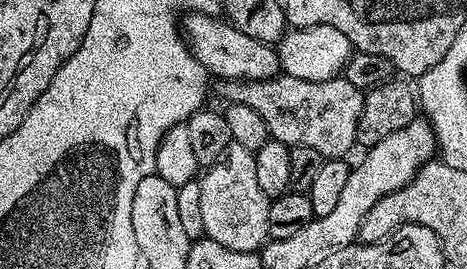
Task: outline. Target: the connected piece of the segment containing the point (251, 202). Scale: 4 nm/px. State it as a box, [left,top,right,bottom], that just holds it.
[199,143,270,253]

